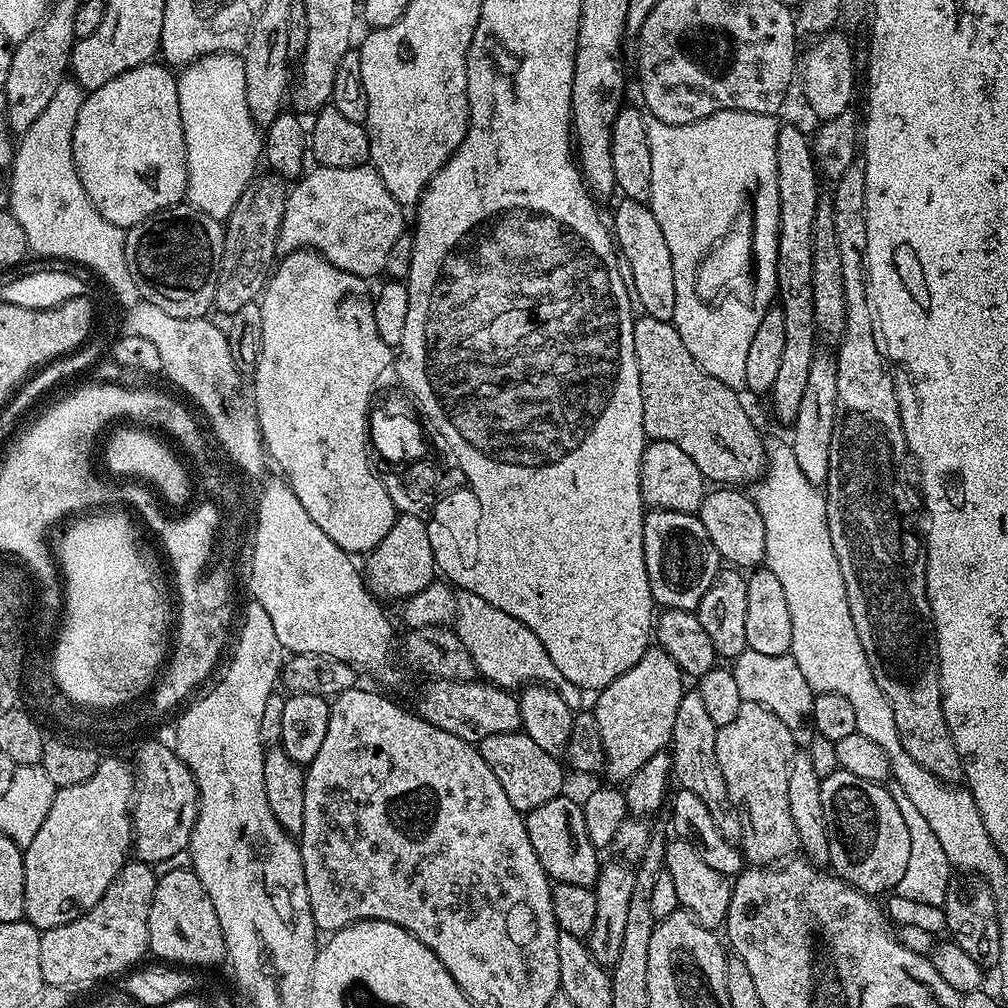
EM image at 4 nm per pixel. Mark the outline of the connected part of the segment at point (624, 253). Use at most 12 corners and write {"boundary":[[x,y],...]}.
{"boundary":[[647,203],[610,228],[643,315],[674,318],[674,262]]}

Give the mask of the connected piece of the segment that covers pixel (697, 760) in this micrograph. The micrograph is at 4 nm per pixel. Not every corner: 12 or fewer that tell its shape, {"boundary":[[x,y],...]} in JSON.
{"boundary":[[697,690],[674,718],[674,780],[698,794],[722,838],[739,842],[728,799],[717,726]]}

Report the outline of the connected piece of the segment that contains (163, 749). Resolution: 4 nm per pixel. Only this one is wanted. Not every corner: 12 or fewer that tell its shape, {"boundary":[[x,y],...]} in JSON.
{"boundary":[[171,743],[135,749],[132,839],[157,866],[192,842],[194,774]]}

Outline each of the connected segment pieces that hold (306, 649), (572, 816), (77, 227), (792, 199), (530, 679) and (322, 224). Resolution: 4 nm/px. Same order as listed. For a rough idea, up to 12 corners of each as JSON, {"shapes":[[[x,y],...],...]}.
{"shapes":[[[283,478],[248,591],[285,653],[396,680],[392,624]],[[568,794],[524,816],[549,881],[595,885],[602,860]],[[66,78],[18,140],[8,207],[33,253],[141,296],[125,229],[74,166],[86,92]],[[780,124],[776,296],[785,321],[773,414],[791,425],[818,350],[812,141]],[[466,591],[454,633],[505,690],[555,688],[579,705],[530,626]],[[371,166],[305,171],[277,253],[381,275],[405,209]]]}

